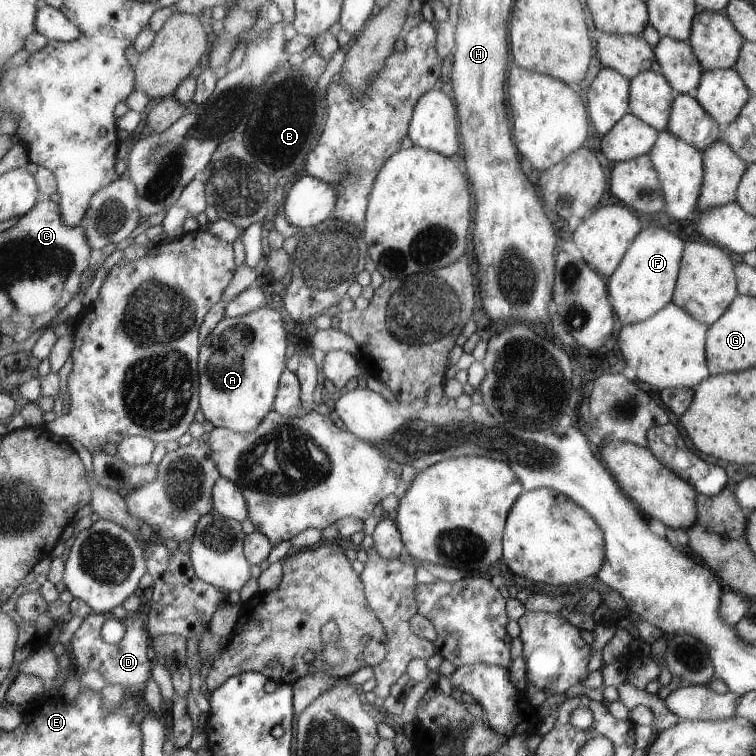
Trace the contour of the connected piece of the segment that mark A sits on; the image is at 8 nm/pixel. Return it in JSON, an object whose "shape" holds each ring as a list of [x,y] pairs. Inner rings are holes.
{"shape":[[[268,304],[248,315],[220,320],[200,350],[200,410],[206,420],[236,433],[255,430],[276,401],[288,342],[280,312]]]}

